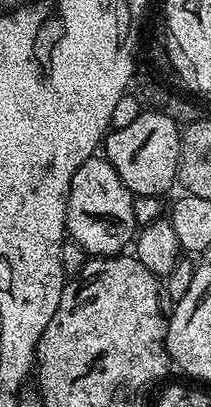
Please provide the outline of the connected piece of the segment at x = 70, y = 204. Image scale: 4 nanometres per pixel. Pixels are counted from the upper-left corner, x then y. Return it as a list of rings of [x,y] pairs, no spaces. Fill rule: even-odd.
[[[102,155],[90,156],[77,174],[73,174],[67,195],[67,236],[75,239],[92,257],[117,256],[132,243],[137,235],[135,223],[135,196]]]

